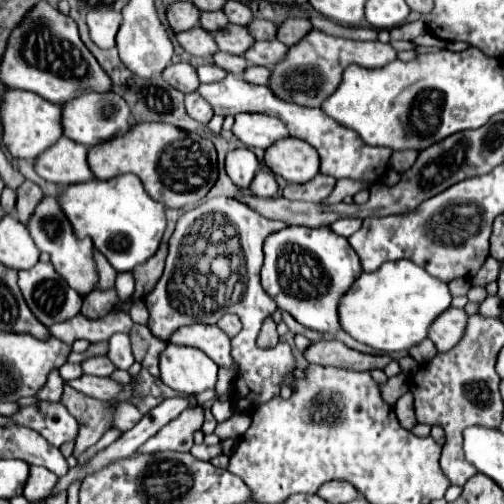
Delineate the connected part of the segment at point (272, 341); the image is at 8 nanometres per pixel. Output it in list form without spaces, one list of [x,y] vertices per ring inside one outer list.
[[[267,317],[261,327],[261,333],[259,333],[259,339],[257,339],[257,345],[263,347],[263,349],[269,349],[269,347],[275,347],[279,343],[279,335],[277,335],[277,329],[275,329],[275,321],[273,317]]]

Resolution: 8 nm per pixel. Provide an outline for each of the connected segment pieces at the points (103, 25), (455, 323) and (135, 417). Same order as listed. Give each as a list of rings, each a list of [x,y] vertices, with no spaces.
[[[99,7],[87,13],[87,25],[91,33],[91,41],[101,49],[115,47],[115,35],[121,25],[121,13]]]
[[[449,307],[447,311],[443,311],[443,315],[439,315],[439,319],[435,319],[429,329],[429,339],[435,343],[439,353],[447,353],[459,343],[463,329],[467,327],[467,319],[469,315],[465,313],[465,309],[455,307]]]
[[[115,403],[113,405],[113,427],[127,431],[131,429],[143,415],[137,411],[137,407],[133,407],[131,403]]]

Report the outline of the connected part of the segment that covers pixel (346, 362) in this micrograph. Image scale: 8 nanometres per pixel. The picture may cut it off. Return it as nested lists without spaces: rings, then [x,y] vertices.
[[[319,341],[313,343],[305,351],[305,359],[309,363],[317,363],[323,367],[339,367],[349,371],[369,371],[369,369],[383,369],[391,357],[389,355],[365,355],[355,349],[349,349],[341,341]]]

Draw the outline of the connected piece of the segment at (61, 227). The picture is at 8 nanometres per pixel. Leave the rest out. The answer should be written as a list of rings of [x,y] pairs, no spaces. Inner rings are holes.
[[[43,197],[41,203],[37,205],[37,209],[33,211],[29,223],[27,223],[27,229],[37,245],[39,251],[47,251],[51,255],[51,263],[55,267],[55,271],[79,293],[79,295],[87,295],[93,291],[95,287],[95,281],[97,281],[97,271],[95,271],[95,261],[93,261],[93,241],[91,239],[79,239],[75,233],[73,233],[73,227],[69,223],[69,219],[65,217],[57,197]],[[47,221],[57,221],[57,229],[53,233],[53,239],[45,233],[43,225]]]

